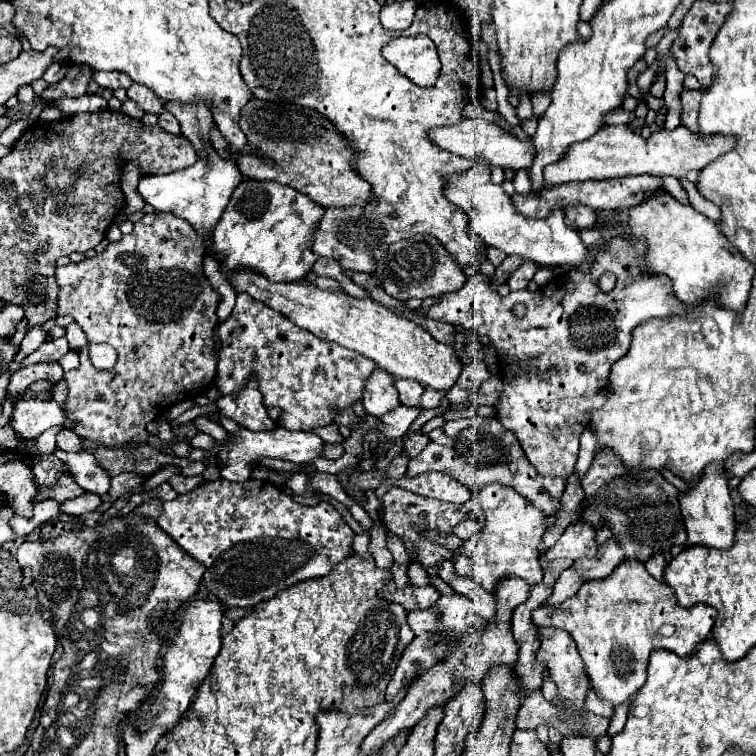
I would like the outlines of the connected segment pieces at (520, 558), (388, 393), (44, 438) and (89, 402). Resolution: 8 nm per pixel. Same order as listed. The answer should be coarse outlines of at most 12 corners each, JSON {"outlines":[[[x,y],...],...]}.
{"outlines":[[[496,483],[478,499],[480,539],[464,543],[456,575],[488,593],[502,577],[540,583],[542,511]],[[376,369],[362,403],[382,417],[400,407],[392,375]],[[62,427],[46,429],[36,441],[40,453],[56,449],[56,433]],[[144,215],[56,269],[58,309],[118,351],[64,373],[74,433],[146,443],[214,383],[204,239]]]}

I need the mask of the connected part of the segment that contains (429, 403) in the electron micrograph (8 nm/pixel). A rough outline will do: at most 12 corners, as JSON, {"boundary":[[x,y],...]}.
{"boundary":[[426,389],[420,405],[436,409],[444,399],[444,391]]}

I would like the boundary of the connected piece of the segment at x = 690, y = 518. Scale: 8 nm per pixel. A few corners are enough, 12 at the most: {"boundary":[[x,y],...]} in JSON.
{"boundary":[[724,467],[680,493],[690,545],[730,549],[734,505]]}

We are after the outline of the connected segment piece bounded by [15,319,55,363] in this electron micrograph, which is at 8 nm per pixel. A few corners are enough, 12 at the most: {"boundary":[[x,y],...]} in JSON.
{"boundary":[[55,321],[34,327],[24,337],[15,361],[20,363],[37,350]]}

